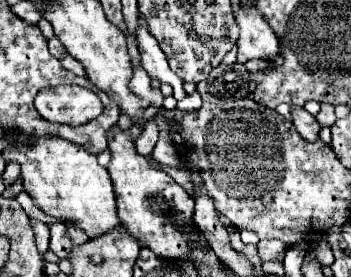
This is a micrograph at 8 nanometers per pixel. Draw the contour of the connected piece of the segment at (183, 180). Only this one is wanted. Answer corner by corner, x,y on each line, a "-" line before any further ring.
159,164
162,170
164,170
170,177
176,181
181,187
186,189
187,193
194,199
194,191
193,191
193,185
192,182
190,182
190,178
188,177
188,174
186,171
181,169
180,167
167,167
165,165

